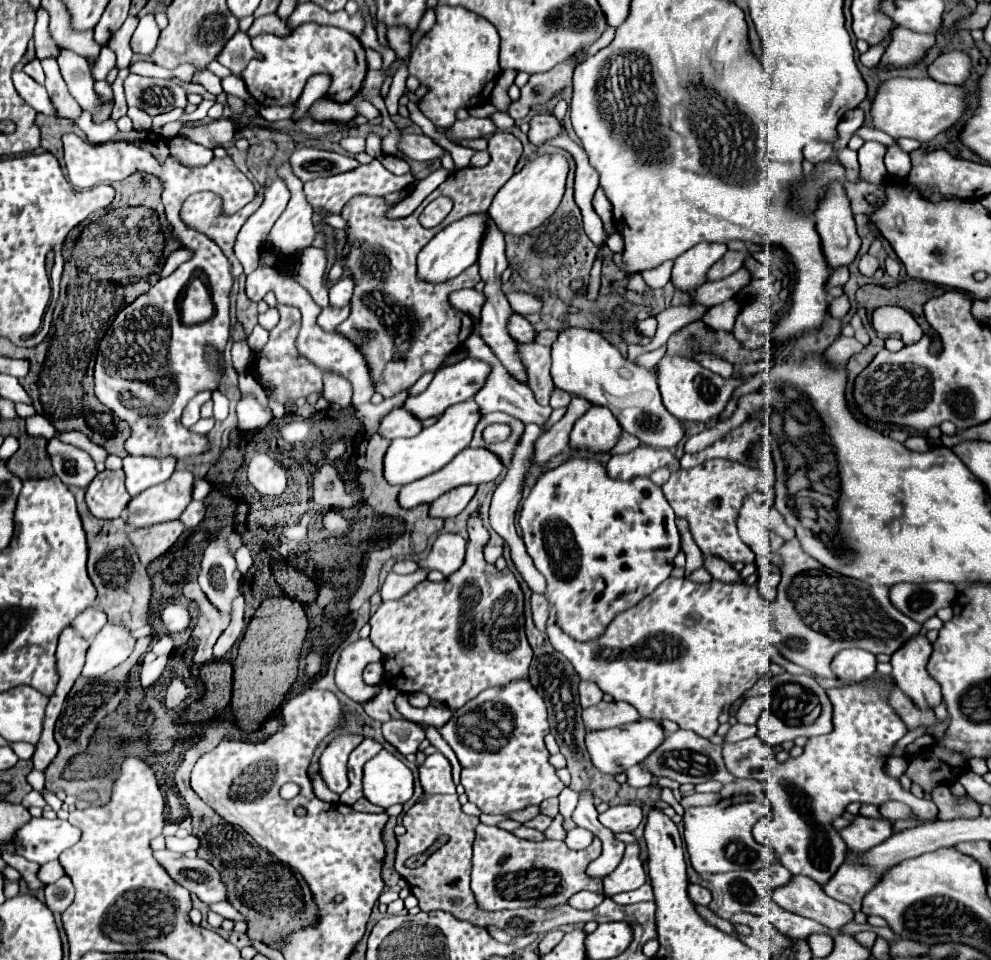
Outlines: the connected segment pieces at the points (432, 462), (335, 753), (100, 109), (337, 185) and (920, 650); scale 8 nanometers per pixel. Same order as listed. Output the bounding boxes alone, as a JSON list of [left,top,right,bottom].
[[384,400,480,486],[320,736,362,794],[58,48,113,124],[304,158,412,214],[892,634,942,708]]

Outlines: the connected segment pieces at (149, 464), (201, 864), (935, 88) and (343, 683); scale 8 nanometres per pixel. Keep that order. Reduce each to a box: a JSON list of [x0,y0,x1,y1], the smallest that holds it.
[[124,456,176,496],[154,850,226,904],[870,78,966,142],[336,640,380,704]]

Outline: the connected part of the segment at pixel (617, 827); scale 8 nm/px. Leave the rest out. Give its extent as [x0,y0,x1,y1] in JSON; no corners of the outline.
[598,804,644,832]

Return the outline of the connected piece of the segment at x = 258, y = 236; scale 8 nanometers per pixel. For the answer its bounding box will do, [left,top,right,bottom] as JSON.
[234,178,290,274]

